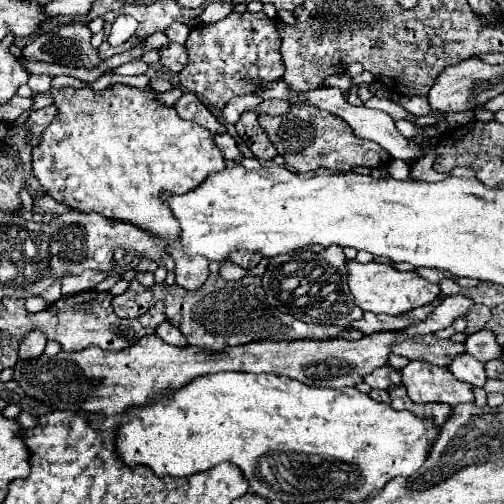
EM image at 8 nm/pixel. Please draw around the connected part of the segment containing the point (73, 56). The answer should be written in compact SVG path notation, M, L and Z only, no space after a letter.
M65 24L51 34L39 34L23 48L23 58L55 62L67 68L97 68L103 60L91 46L91 30L83 24Z

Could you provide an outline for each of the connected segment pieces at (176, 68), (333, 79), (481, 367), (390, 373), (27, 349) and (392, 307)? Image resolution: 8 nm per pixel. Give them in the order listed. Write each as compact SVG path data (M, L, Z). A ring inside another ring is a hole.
M167 44L159 50L159 62L161 66L165 66L169 72L179 74L187 62L187 50L181 44Z
M339 74L339 76L329 76L325 80L325 86L337 86L343 94L347 94L349 86L351 86L351 76L349 74Z
M463 354L463 356L455 358L449 364L449 370L455 374L455 378L459 378L461 382L469 382L473 386L483 386L487 380L485 364L479 362L477 358L473 358L471 354Z
M385 366L383 370L375 370L375 374L369 374L367 376L367 384L371 388L381 388L381 390L389 392L391 388L395 388L395 386L401 384L401 374L395 368Z
M39 330L29 332L19 344L19 358L37 358L39 354L43 354L45 344L47 344L47 338L43 332Z
M351 260L347 264L347 270L349 270L351 294L355 296L355 304L363 312L379 312L379 314L383 312L383 314L399 316L413 308L433 302L441 294L437 284L423 280L421 276L417 276L417 272L399 272L389 264L379 264L379 262L359 264L359 262Z

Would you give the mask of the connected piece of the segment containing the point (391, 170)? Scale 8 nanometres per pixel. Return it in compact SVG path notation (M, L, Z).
M392 160L388 166L388 173L397 180L408 180L410 178L410 165L402 160Z

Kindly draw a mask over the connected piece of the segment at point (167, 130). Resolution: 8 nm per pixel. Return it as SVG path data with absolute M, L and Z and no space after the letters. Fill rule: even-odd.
M115 84L109 90L95 92L91 88L83 90L51 90L55 96L55 106L59 114L55 122L47 126L43 132L43 142L35 148L33 170L39 178L41 186L47 188L49 196L71 206L81 212L95 212L103 218L121 220L139 226L155 234L155 238L163 238L169 246L169 254L175 260L175 276L177 284L185 290L197 290L205 284L209 276L209 260L207 258L189 258L179 244L179 222L169 210L169 206L161 200L163 194L187 194L195 190L209 174L221 172L227 166L227 160L217 150L213 136L201 128L197 122L187 122L177 116L175 108L167 108L153 98L153 90L141 92L139 88L131 88L125 84Z

